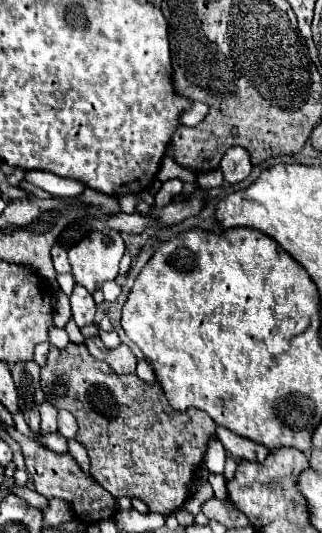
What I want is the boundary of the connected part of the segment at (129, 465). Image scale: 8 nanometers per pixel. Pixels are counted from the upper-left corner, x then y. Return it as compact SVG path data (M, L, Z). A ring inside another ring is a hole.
M68 343L64 349L50 347L40 383L46 399L56 409L68 409L76 417L80 425L76 441L88 451L92 465L90 473L114 497L138 497L150 507L150 511L162 515L174 513L190 497L194 469L202 465L206 443L216 429L216 423L204 411L194 407L188 411L172 409L160 385L148 385L136 375L116 375L104 361L90 357L86 345Z

